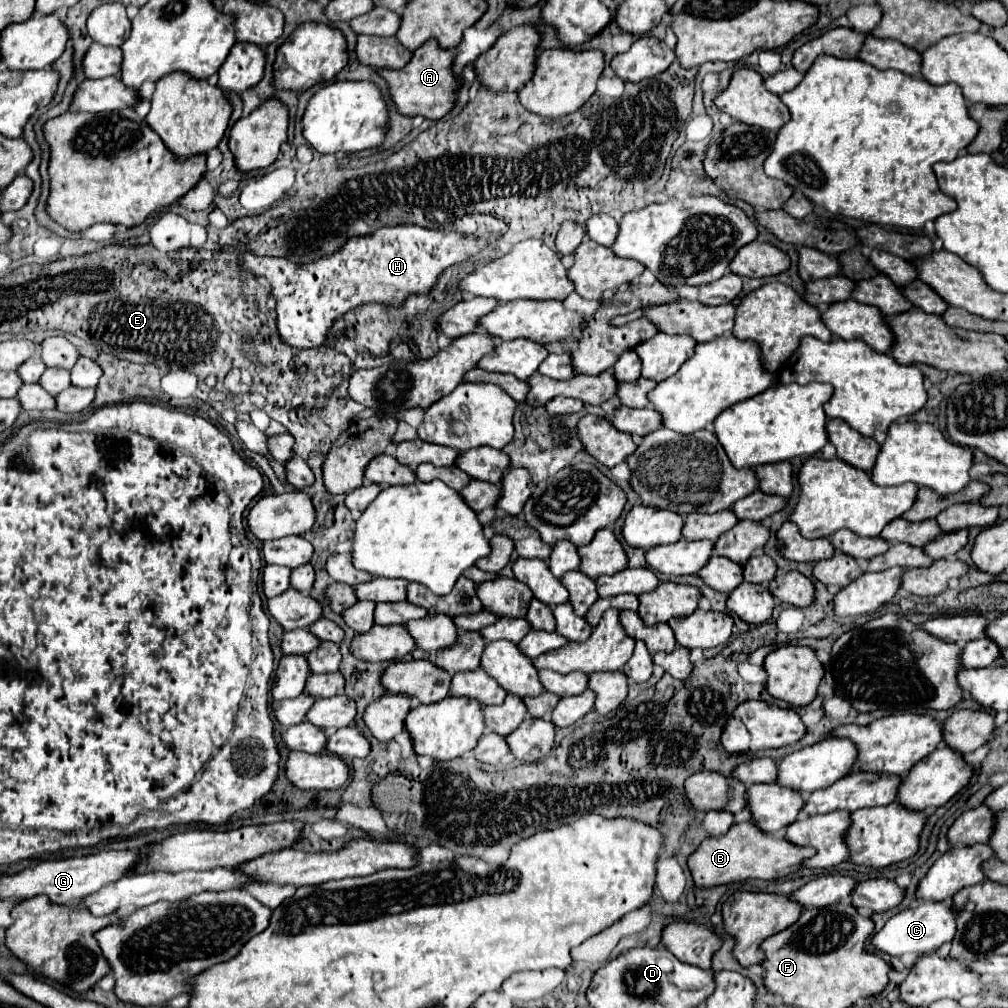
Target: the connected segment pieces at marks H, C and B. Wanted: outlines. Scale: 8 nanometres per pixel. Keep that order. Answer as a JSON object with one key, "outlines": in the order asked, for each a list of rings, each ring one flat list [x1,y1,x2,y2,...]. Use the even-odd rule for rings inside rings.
{"outlines":[[[417,225,381,227,369,237,355,237,345,247,329,257,317,259,311,265,297,267,287,259,241,255,241,265,265,277,273,287,277,301,277,329,281,339,297,349,311,349,325,343,333,321,347,311,369,301,401,305,407,295,427,293,437,277,455,263,467,261,487,245,485,239,465,237,459,233,445,233,441,229,423,229]],[[923,901,917,907,907,907,901,913,893,915,885,927,873,937,873,945,879,951,885,951,889,955,903,955,903,953,933,953,943,943,951,941,957,931,957,909,953,905,943,901]],[[747,821,733,825,721,837,705,839,699,849,689,857,689,869,699,887,715,887,745,879,781,879,797,871,803,861,813,855,813,847,799,847,785,837,775,839,773,835,761,831,753,821]]]}

